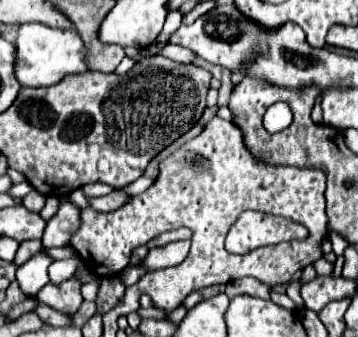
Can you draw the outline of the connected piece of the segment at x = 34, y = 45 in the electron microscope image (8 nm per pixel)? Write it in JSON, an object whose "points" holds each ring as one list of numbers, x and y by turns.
{"points":[[22,24,16,38,16,78,22,86,52,86,66,74,88,70,88,52,74,30,50,28,44,24]]}

